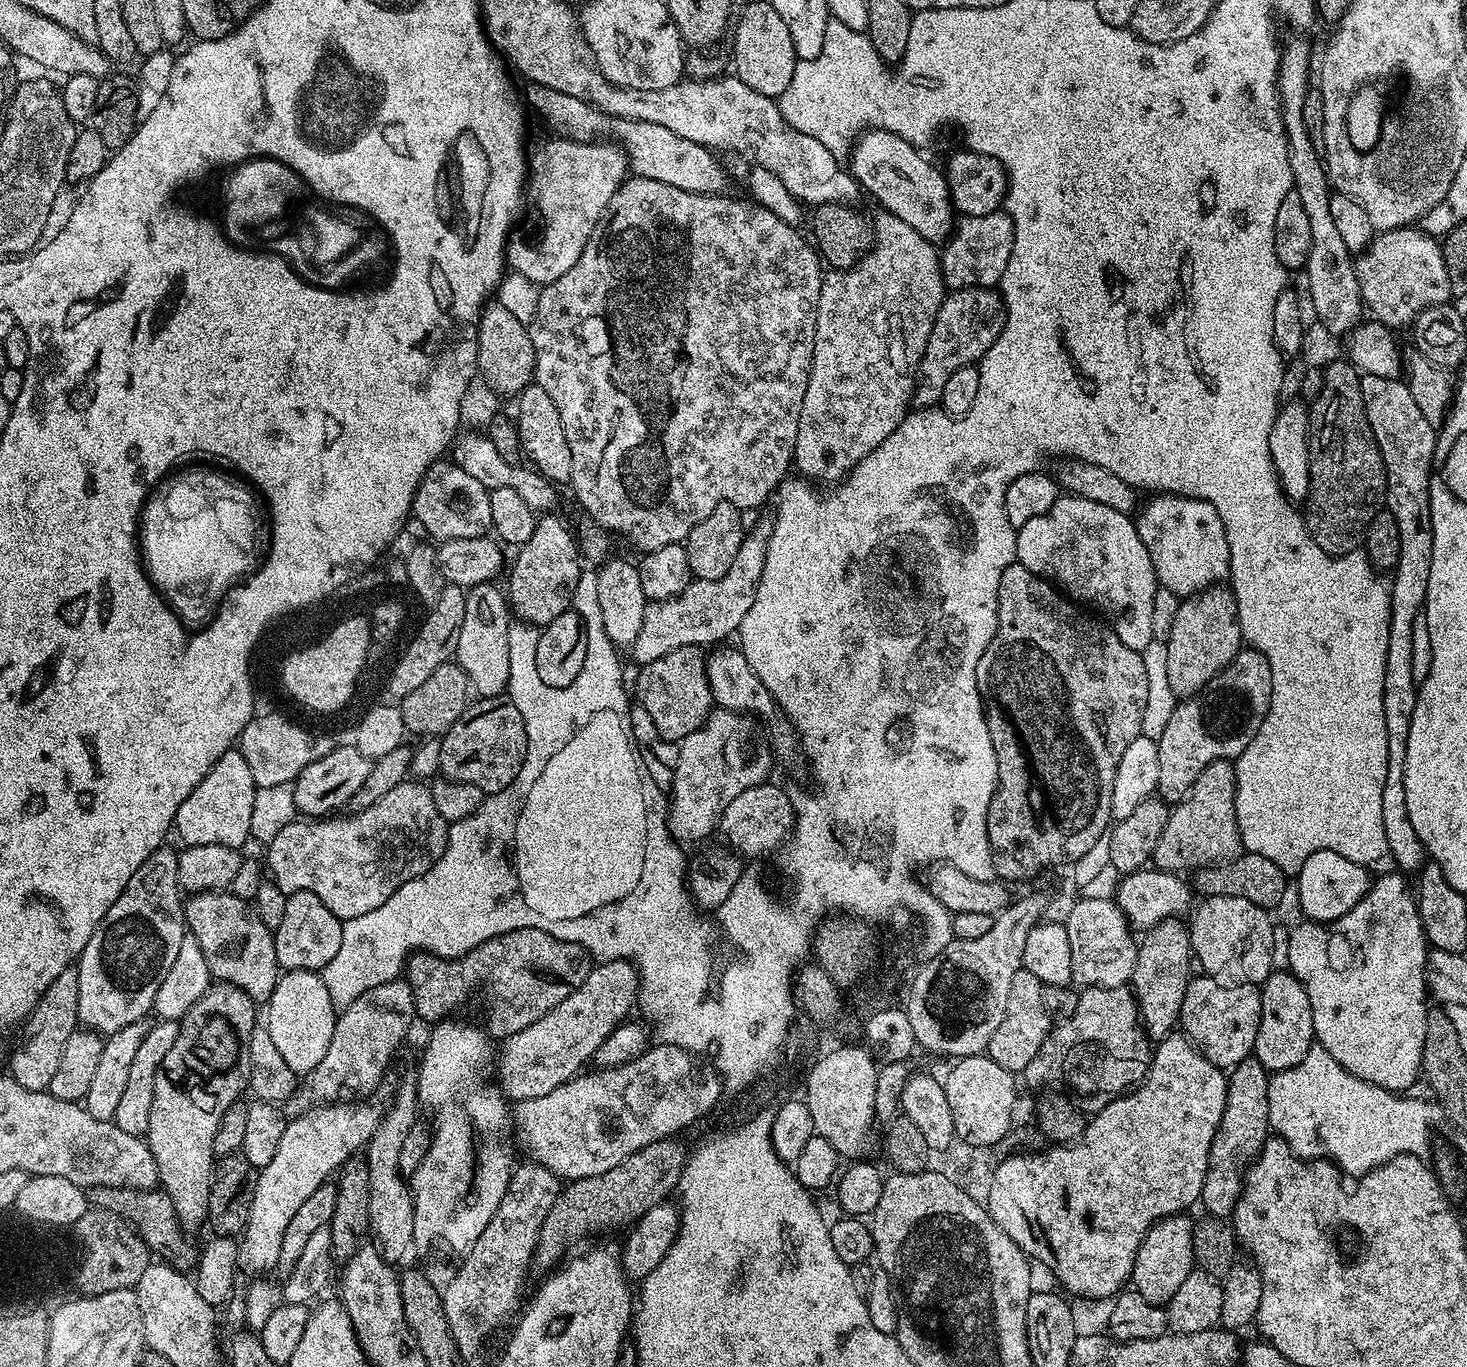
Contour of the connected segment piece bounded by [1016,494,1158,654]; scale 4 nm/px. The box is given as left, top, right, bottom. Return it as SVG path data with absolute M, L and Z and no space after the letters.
M1062 494L1056 499L1054 506L1050 506L1050 510L1046 510L1046 514L1038 514L1038 518L1030 518L1030 522L1026 522L1026 526L1016 529L1016 563L1026 566L1026 570L1030 570L1034 575L1040 576L1053 585L1066 590L1067 595L1073 601L1083 602L1089 609L1099 613L1106 621L1108 627L1114 630L1114 634L1118 634L1118 638L1122 638L1122 643L1125 646L1130 646L1130 650L1143 654L1146 646L1150 646L1150 642L1154 639L1154 594L1158 587L1156 583L1156 571L1150 562L1150 554L1138 534L1135 519L1129 513L1119 512L1118 510L1114 510L1114 506L1106 506L1102 502L1094 502L1081 496Z

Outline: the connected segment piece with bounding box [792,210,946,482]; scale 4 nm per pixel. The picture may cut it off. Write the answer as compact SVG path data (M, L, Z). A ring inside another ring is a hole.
M880 210L877 213L876 220L874 216L874 235L871 248L856 261L853 268L829 271L820 282L818 306L816 307L816 329L814 330L814 354L810 366L810 378L806 386L806 398L802 398L802 410L798 418L798 438L792 455L795 471L800 471L797 473L801 477L812 482L817 482L816 480L843 481L852 468L858 466L858 462L862 462L862 458L866 458L866 454L870 454L878 446L882 446L882 442L886 442L886 438L890 438L890 434L894 434L894 430L898 430L898 426L910 411L914 381L920 371L920 359L926 350L930 330L934 330L934 318L946 295L946 285L937 245L922 238L922 234L918 234L918 230L914 230L914 226L906 226L906 222L902 222L902 218L898 218L892 212Z

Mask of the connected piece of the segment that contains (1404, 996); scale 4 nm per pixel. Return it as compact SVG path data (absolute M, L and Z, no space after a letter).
M1391 870L1385 876L1376 876L1372 889L1342 918L1331 920L1329 924L1317 924L1315 922L1303 922L1297 928L1293 927L1289 934L1289 958L1287 967L1293 976L1299 978L1302 986L1306 986L1306 994L1310 994L1310 1010L1314 1014L1314 1040L1321 1048L1325 1048L1350 1074L1362 1078L1366 1082L1375 1084L1377 1089L1385 1092L1404 1094L1408 1087L1421 1079L1422 1046L1426 1042L1426 1018L1430 1007L1430 993L1426 973L1428 971L1428 953L1430 945L1420 917L1420 905L1408 884L1399 871Z

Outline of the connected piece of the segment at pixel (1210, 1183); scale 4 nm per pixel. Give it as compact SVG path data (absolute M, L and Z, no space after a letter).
M1254 1058L1240 1063L1227 1073L1228 1094L1226 1110L1222 1112L1222 1122L1214 1136L1210 1148L1210 1162L1206 1170L1206 1182L1202 1186L1199 1203L1204 1204L1204 1212L1210 1216L1231 1217L1238 1198L1244 1189L1244 1177L1250 1161L1259 1156L1260 1148L1270 1136L1270 1094L1268 1081L1270 1074Z

